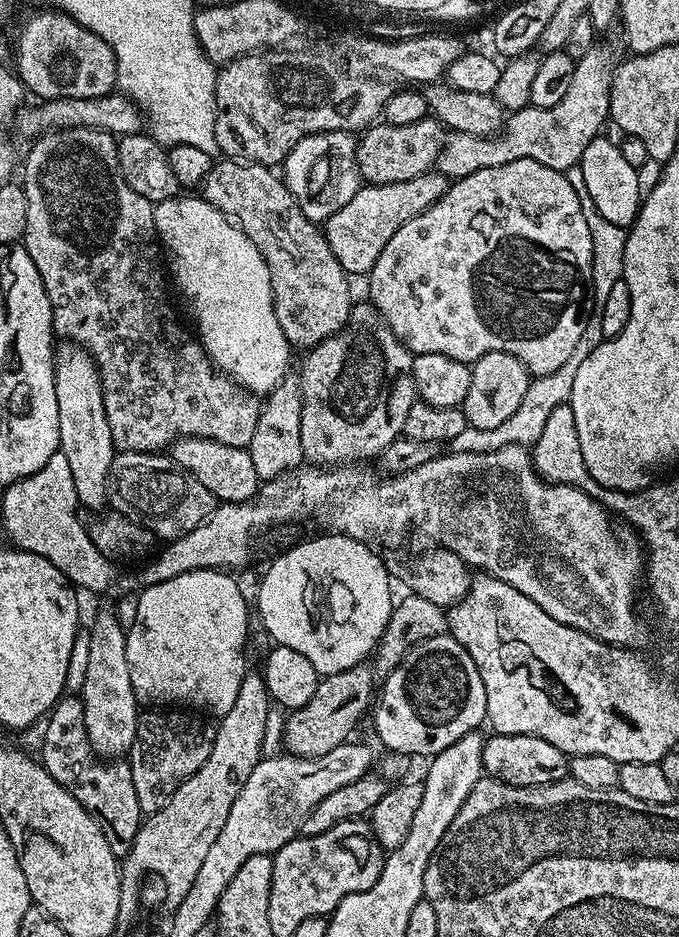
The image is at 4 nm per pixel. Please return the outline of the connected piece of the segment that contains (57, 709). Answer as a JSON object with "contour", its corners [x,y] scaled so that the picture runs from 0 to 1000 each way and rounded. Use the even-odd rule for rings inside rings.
{"contour":[[[116,742],[90,743],[71,761],[65,775],[65,791],[56,804],[65,820],[80,830],[80,835],[115,852],[133,873],[144,877],[144,886],[150,886],[162,907],[172,916],[180,916],[191,907],[209,878],[209,868],[193,834],[191,815],[177,809],[149,809],[141,806],[127,783],[124,748]]]}

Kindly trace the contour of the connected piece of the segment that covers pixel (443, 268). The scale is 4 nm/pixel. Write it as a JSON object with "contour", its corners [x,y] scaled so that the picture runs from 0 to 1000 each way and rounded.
{"contour":[[[763,169],[763,173],[745,173],[745,177],[698,181],[698,186],[686,186],[677,192],[666,192],[657,207],[651,207],[645,216],[622,224],[622,228],[604,233],[598,241],[586,241],[580,254],[568,258],[568,267],[557,271],[557,280],[551,280],[548,289],[541,291],[541,319],[560,332],[574,352],[580,352],[580,356],[611,379],[657,378],[657,382],[669,382],[675,386],[694,390],[695,385],[710,382],[710,378],[744,376],[757,378],[757,382],[763,382],[763,386],[778,392],[785,402],[803,401],[816,399],[816,395],[822,395],[822,391],[829,391],[834,382],[845,378],[845,369],[851,369],[851,361],[857,361],[863,344],[875,336],[869,328],[873,275],[875,263],[869,259],[869,241],[863,241],[851,207],[845,207],[845,199],[839,199],[835,187],[822,181],[810,181],[810,177],[798,177],[798,173],[786,173],[786,169]]]}

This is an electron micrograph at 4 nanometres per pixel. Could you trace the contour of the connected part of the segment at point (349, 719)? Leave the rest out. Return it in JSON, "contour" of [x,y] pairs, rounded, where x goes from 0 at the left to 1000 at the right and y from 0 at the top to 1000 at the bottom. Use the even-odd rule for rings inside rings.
{"contour":[[[535,708],[527,711],[515,711],[515,715],[504,715],[504,719],[486,719],[476,723],[468,736],[462,736],[462,745],[457,745],[457,749],[451,749],[451,753],[423,761],[418,772],[417,793],[423,806],[443,807],[445,809],[468,809],[468,805],[486,805],[486,800],[492,800],[492,796],[504,796],[514,793],[517,785],[513,784],[523,779],[524,772],[535,764],[538,767],[539,761],[549,750],[551,730],[548,734],[548,721],[551,723],[549,714],[541,708]]]}

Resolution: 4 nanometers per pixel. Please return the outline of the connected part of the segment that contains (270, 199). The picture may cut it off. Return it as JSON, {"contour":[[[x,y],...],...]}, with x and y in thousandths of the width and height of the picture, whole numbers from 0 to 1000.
{"contour":[[[340,169],[320,170],[309,186],[297,194],[299,208],[320,224],[333,228],[337,235],[352,239],[362,254],[368,254],[368,258],[380,263],[398,288],[398,305],[404,318],[404,335],[409,335],[409,348],[415,348],[415,356],[421,356],[432,372],[452,374],[507,351],[521,323],[518,307],[513,304],[515,295],[501,283],[498,275],[492,275],[492,267],[486,267],[476,247],[448,232],[417,191],[401,184],[405,182],[393,175],[367,175]]]}

